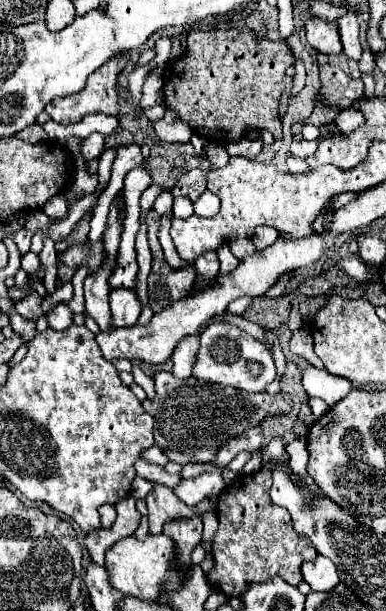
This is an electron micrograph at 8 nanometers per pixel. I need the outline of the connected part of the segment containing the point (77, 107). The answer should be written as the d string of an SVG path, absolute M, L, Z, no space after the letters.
M119 54L111 58L105 66L95 70L87 78L87 86L79 94L55 98L49 102L45 112L51 116L51 120L59 124L73 124L79 122L85 114L117 114L117 74L123 70L127 62L125 54Z

